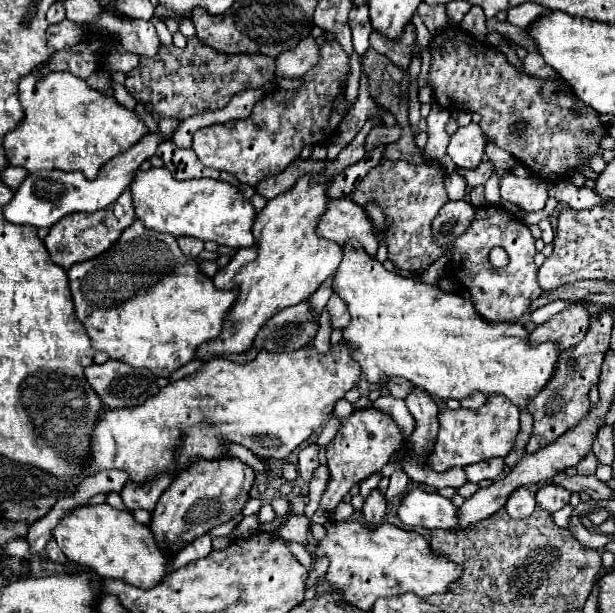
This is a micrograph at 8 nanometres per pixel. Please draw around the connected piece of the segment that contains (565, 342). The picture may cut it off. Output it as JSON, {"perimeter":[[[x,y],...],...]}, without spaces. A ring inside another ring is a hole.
{"perimeter":[[[573,304],[561,314],[553,316],[543,326],[537,326],[529,334],[529,344],[543,344],[543,342],[555,342],[559,350],[571,348],[577,342],[581,342],[589,328],[589,312],[583,304]]]}

